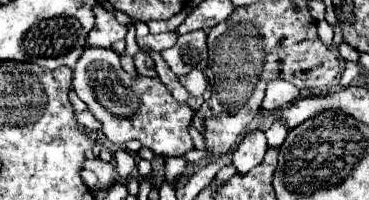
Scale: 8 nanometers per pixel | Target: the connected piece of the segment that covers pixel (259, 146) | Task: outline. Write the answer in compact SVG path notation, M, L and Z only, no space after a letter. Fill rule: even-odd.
M260 130L246 132L242 142L232 150L232 164L236 166L238 174L250 172L254 166L258 166L266 154L266 136Z

